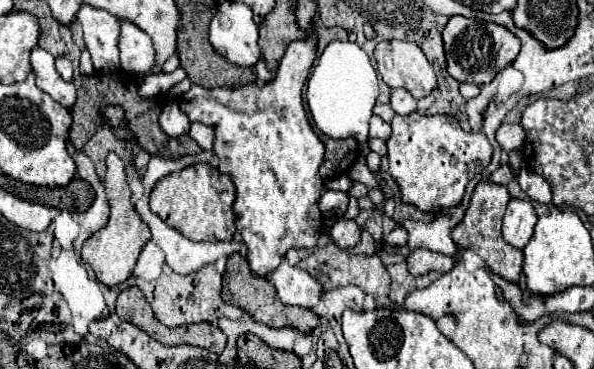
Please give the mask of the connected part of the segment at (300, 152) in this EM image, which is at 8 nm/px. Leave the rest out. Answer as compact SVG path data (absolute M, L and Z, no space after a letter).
M311 31L305 39L291 41L275 71L275 77L263 87L259 87L257 83L249 83L239 89L207 89L193 85L187 95L179 97L179 107L189 115L191 121L199 121L215 129L213 151L219 157L219 171L231 175L235 183L237 199L233 209L237 213L237 231L241 233L249 249L247 261L255 275L271 273L291 247L315 247L323 229L323 215L317 207L317 201L323 191L319 165L323 163L325 145L313 131L303 107L303 85L315 61L315 49L315 31Z

